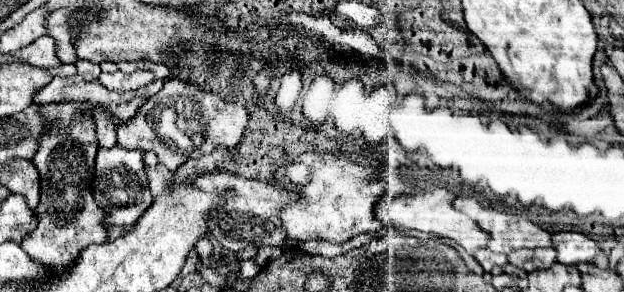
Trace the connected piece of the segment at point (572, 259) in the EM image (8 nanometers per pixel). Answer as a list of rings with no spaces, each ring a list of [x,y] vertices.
[[[563,231],[563,233],[553,233],[553,249],[557,251],[557,263],[565,265],[577,265],[591,261],[597,253],[601,253],[599,245],[589,239],[583,233],[573,233],[573,231]]]

